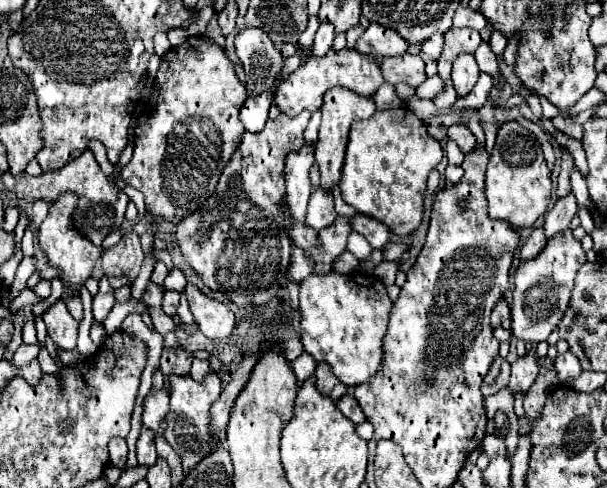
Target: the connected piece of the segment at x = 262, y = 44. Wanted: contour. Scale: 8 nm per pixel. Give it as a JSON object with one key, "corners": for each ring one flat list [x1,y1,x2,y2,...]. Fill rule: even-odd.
{"corners":[[243,29,235,37,235,51,247,75,243,83,249,97,277,89,275,83,281,79,277,75,283,67,283,55,261,29]]}

